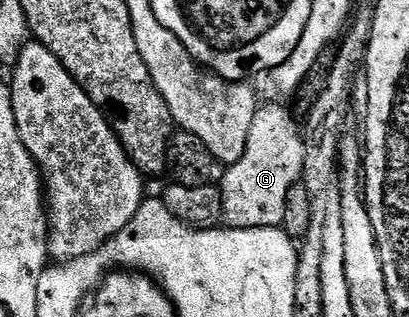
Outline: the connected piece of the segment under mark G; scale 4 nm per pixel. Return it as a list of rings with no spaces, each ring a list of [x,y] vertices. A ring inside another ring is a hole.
[[[270,102],[259,105],[256,116],[252,116],[252,129],[248,131],[248,148],[244,148],[244,156],[231,166],[225,167],[220,189],[222,192],[222,222],[232,229],[247,230],[257,226],[281,227],[284,220],[284,204],[288,200],[288,192],[299,185],[304,168],[304,134],[294,124],[289,112],[282,106]]]

